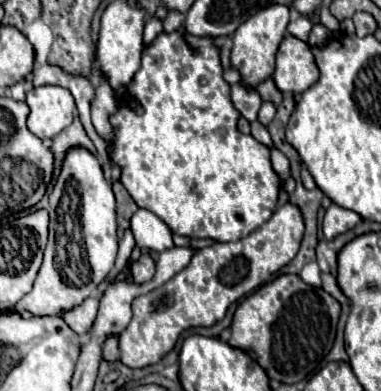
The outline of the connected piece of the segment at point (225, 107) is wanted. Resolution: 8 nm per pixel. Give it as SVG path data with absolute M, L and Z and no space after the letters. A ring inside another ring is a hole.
M181 31L159 33L151 45L143 47L141 69L125 89L143 107L143 113L135 113L127 97L117 113L109 117L115 133L111 161L121 167L121 183L141 209L155 213L177 235L213 241L247 237L271 217L277 205L279 179L271 169L269 149L237 129L241 113L231 101L231 87L223 79L223 65L213 37L195 37ZM199 77L207 79L207 87L199 85Z

